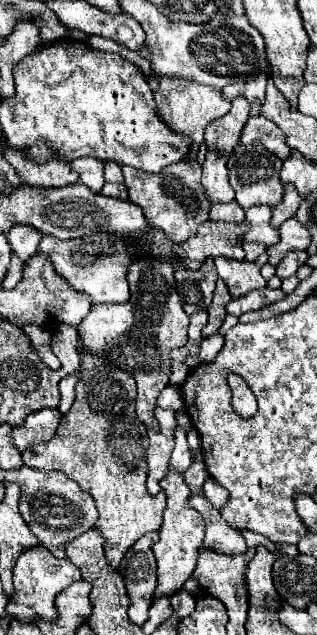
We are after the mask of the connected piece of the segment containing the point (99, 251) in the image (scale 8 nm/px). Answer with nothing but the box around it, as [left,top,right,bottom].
[38,233,136,303]

